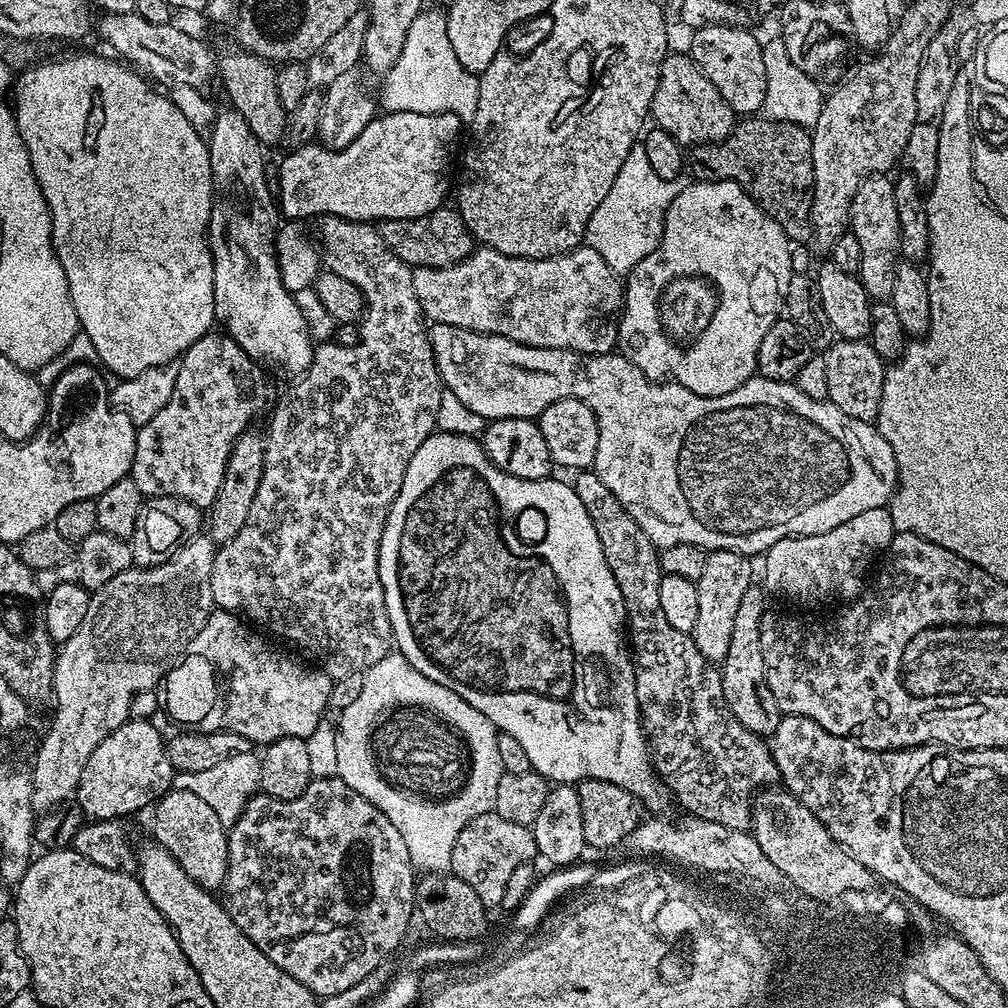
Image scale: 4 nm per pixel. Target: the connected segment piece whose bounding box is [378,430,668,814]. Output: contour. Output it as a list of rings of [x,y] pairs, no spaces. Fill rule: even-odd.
[[[439,430],[428,436],[426,442],[422,442],[422,446],[418,446],[418,450],[414,450],[414,458],[410,458],[410,466],[406,466],[406,474],[402,478],[398,494],[388,508],[386,526],[382,530],[382,542],[378,550],[378,574],[380,575],[382,590],[384,591],[386,614],[390,618],[390,626],[392,627],[392,638],[399,655],[405,656],[410,662],[410,666],[414,666],[414,670],[426,674],[426,678],[439,682],[441,686],[446,686],[446,690],[454,690],[454,694],[458,694],[458,698],[470,702],[470,706],[474,706],[474,710],[482,710],[482,714],[486,714],[486,718],[490,718],[490,722],[495,728],[510,734],[510,738],[517,740],[526,749],[526,755],[529,756],[532,763],[532,771],[539,772],[545,780],[549,782],[579,782],[581,780],[614,782],[614,786],[622,786],[622,790],[626,790],[631,796],[637,797],[641,805],[648,804],[649,810],[652,811],[649,813],[660,814],[663,813],[660,811],[668,804],[667,800],[664,799],[664,796],[666,797],[666,789],[660,783],[660,778],[654,771],[654,765],[650,759],[650,745],[645,737],[644,728],[640,724],[640,703],[636,694],[635,667],[631,659],[626,657],[624,652],[620,652],[622,594],[618,590],[618,582],[614,582],[615,575],[608,575],[608,570],[602,563],[602,556],[600,555],[602,542],[598,542],[598,530],[594,530],[594,522],[590,522],[590,514],[586,514],[586,506],[582,506],[582,498],[578,498],[576,489],[571,483],[563,484],[560,480],[552,479],[519,480],[502,470],[498,470],[498,466],[494,466],[494,462],[490,462],[490,458],[485,454],[483,443],[472,436],[464,436],[462,433],[441,432]]]

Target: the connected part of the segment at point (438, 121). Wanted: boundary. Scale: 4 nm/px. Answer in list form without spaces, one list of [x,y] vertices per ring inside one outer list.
[[[389,112],[372,119],[362,134],[344,149],[332,150],[314,142],[291,149],[288,156],[279,161],[279,211],[285,219],[299,222],[322,216],[342,217],[364,223],[415,220],[428,216],[445,201],[443,198],[448,188],[448,162],[458,142],[461,128],[464,128],[464,122],[452,114]]]

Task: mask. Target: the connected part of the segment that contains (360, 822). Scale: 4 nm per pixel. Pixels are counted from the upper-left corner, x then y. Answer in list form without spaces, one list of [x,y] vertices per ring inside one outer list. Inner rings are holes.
[[[337,775],[313,779],[304,793],[293,800],[275,800],[273,796],[263,794],[253,796],[240,817],[227,829],[227,834],[228,873],[222,892],[228,895],[226,907],[230,918],[234,918],[238,930],[242,930],[242,934],[246,934],[246,938],[250,938],[250,942],[254,942],[254,946],[258,946],[258,950],[262,950],[262,954],[274,962],[274,966],[286,970],[290,978],[298,978],[298,982],[302,982],[302,986],[309,988],[317,998],[342,994],[342,990],[350,990],[350,986],[362,982],[366,974],[381,967],[385,963],[384,959],[403,942],[412,920],[414,924],[418,876],[412,866],[410,850],[406,850],[406,842],[402,842],[402,834],[395,828],[394,822],[390,822],[390,818],[378,810],[378,806],[362,798],[358,790],[346,786],[346,782],[342,782]]]

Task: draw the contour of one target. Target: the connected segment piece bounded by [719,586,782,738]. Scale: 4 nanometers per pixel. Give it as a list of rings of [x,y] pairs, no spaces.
[[[760,586],[748,588],[746,594],[742,594],[742,603],[738,605],[738,611],[734,617],[734,630],[730,633],[730,650],[726,650],[726,658],[719,665],[719,669],[722,694],[734,718],[738,718],[738,722],[742,722],[742,726],[756,736],[768,738],[778,726],[782,713],[778,702],[774,702],[774,694],[770,694],[770,686],[766,682],[766,670],[762,666],[762,622],[760,620],[766,611],[764,595],[766,595],[765,589]]]

